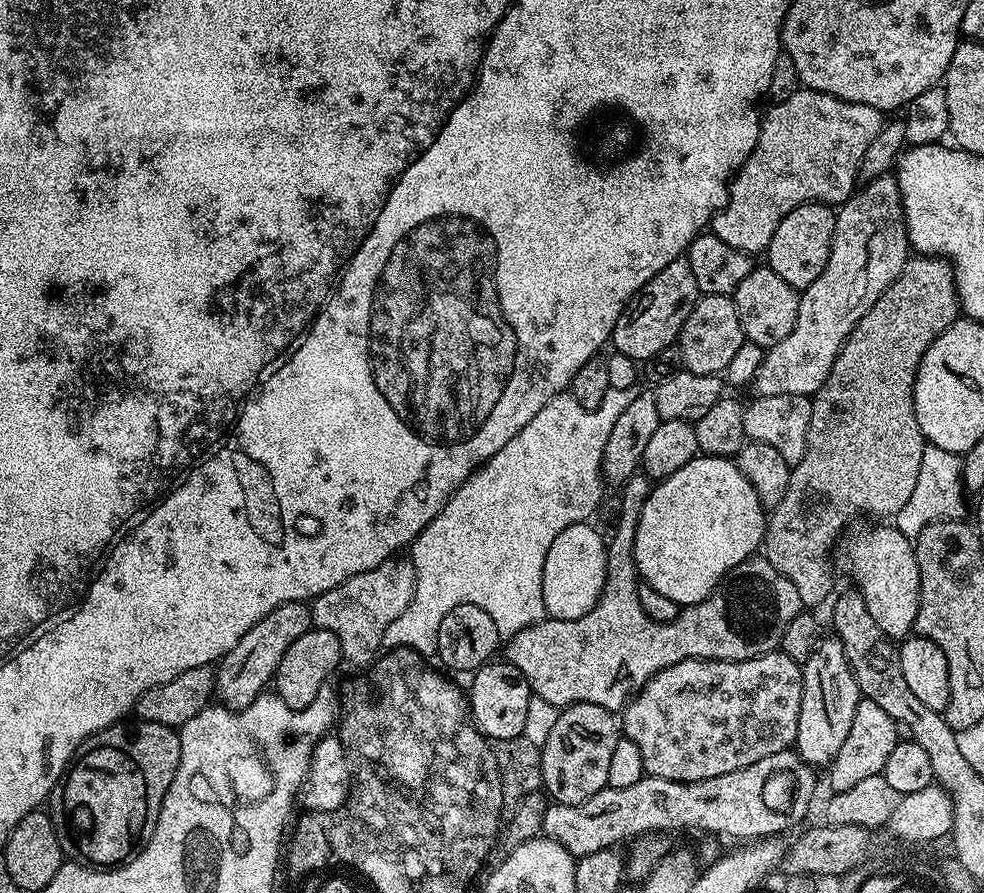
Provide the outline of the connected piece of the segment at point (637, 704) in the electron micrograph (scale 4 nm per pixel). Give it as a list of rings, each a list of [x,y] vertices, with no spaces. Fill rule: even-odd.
[[[779,650],[749,660],[683,660],[654,674],[628,701],[622,712],[622,732],[638,746],[647,775],[674,782],[718,778],[718,774],[754,766],[754,762],[789,751],[795,745],[803,677],[803,667]]]

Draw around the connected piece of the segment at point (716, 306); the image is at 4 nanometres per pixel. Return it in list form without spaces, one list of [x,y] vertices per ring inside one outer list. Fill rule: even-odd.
[[[701,295],[680,331],[678,347],[683,371],[711,376],[727,373],[738,346],[744,343],[744,331],[742,322],[738,322],[735,299],[732,296]]]

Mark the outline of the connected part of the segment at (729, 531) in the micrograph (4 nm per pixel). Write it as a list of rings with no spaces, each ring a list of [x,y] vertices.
[[[698,454],[682,470],[659,481],[642,506],[634,534],[634,562],[639,579],[670,602],[687,606],[705,600],[718,587],[729,570],[748,557],[757,555],[764,542],[766,509],[754,486],[738,470],[735,459]]]

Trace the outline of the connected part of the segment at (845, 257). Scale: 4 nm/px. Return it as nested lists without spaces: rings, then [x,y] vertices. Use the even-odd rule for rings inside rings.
[[[885,174],[867,181],[863,186],[839,205],[834,226],[834,242],[830,246],[830,258],[826,270],[810,282],[810,286],[800,292],[798,302],[798,322],[789,337],[782,338],[778,346],[767,349],[762,366],[756,372],[754,390],[756,396],[774,394],[798,394],[811,397],[821,388],[822,382],[829,376],[830,367],[836,361],[844,341],[858,326],[858,322],[868,313],[870,306],[898,278],[904,264],[910,259],[908,231],[902,210],[902,198],[896,185],[895,175]]]

